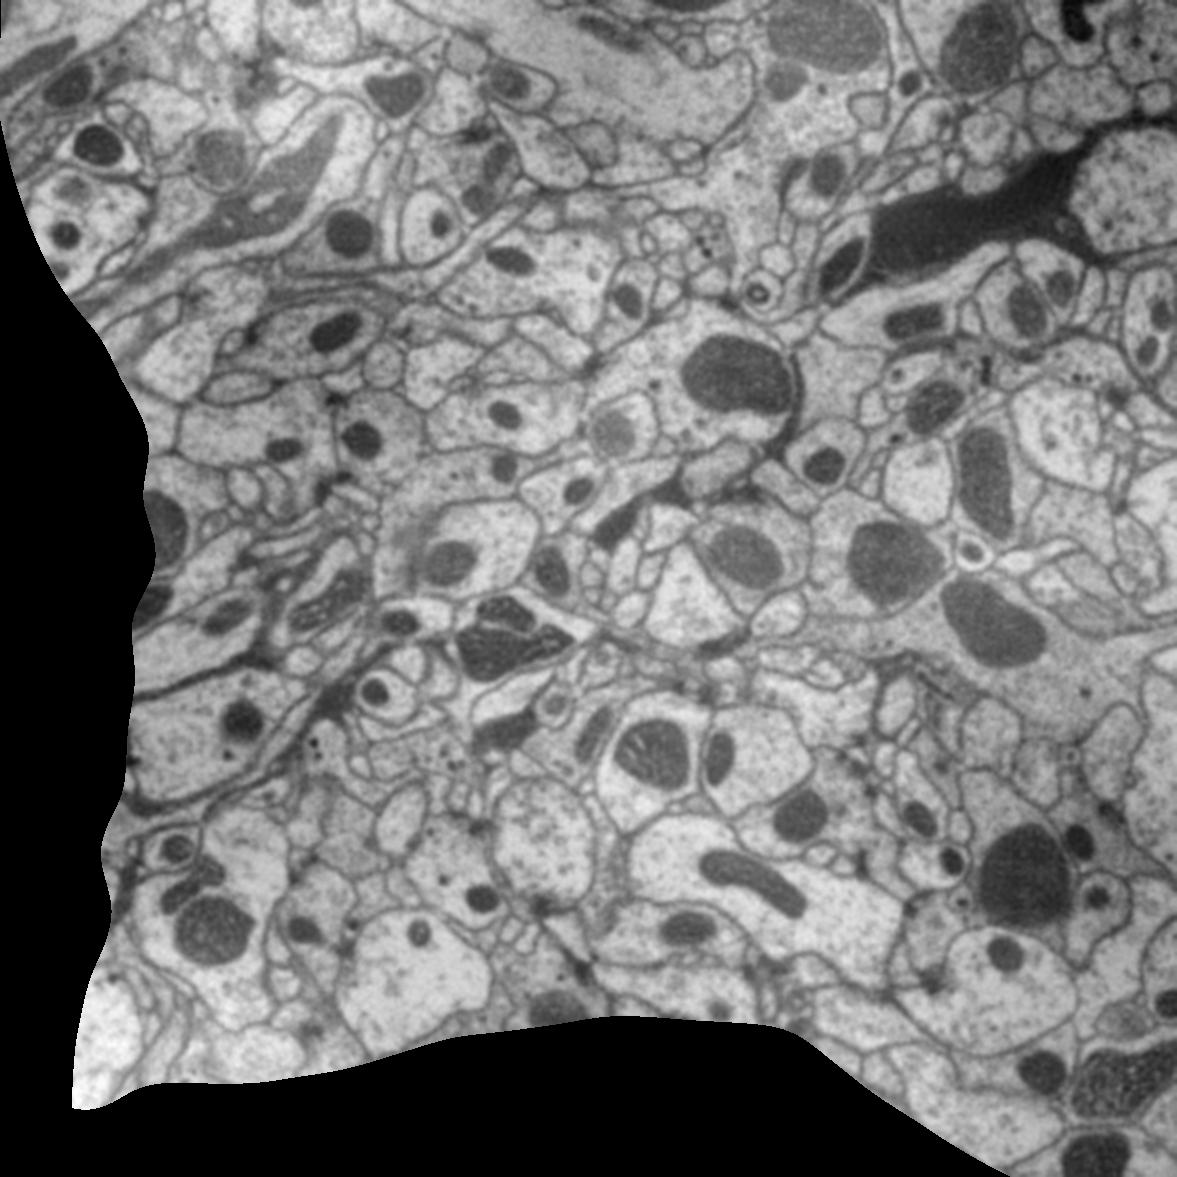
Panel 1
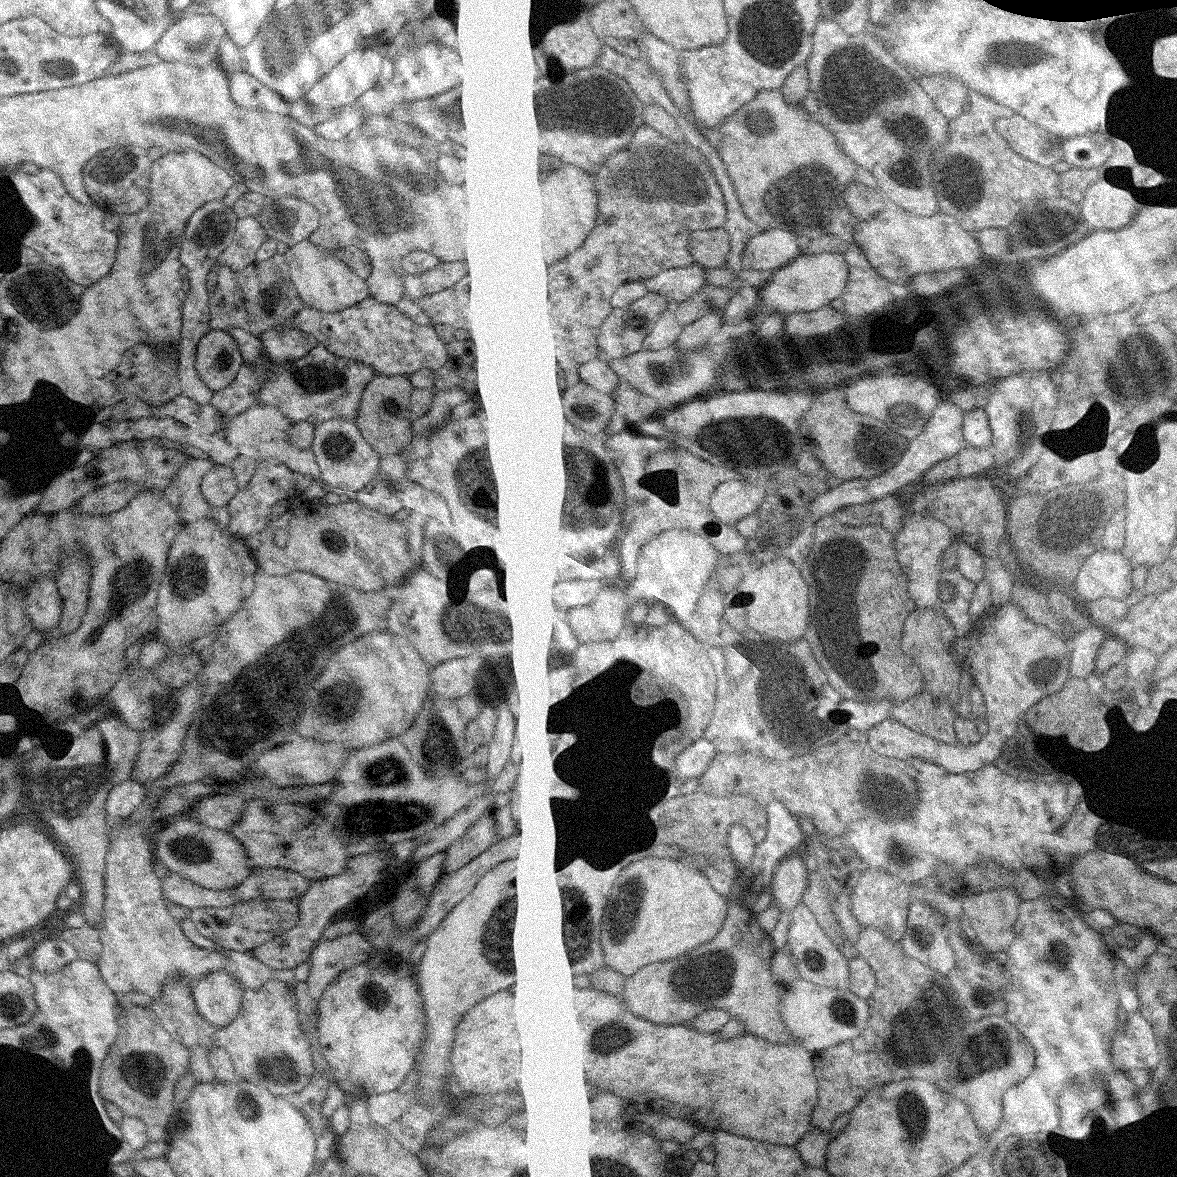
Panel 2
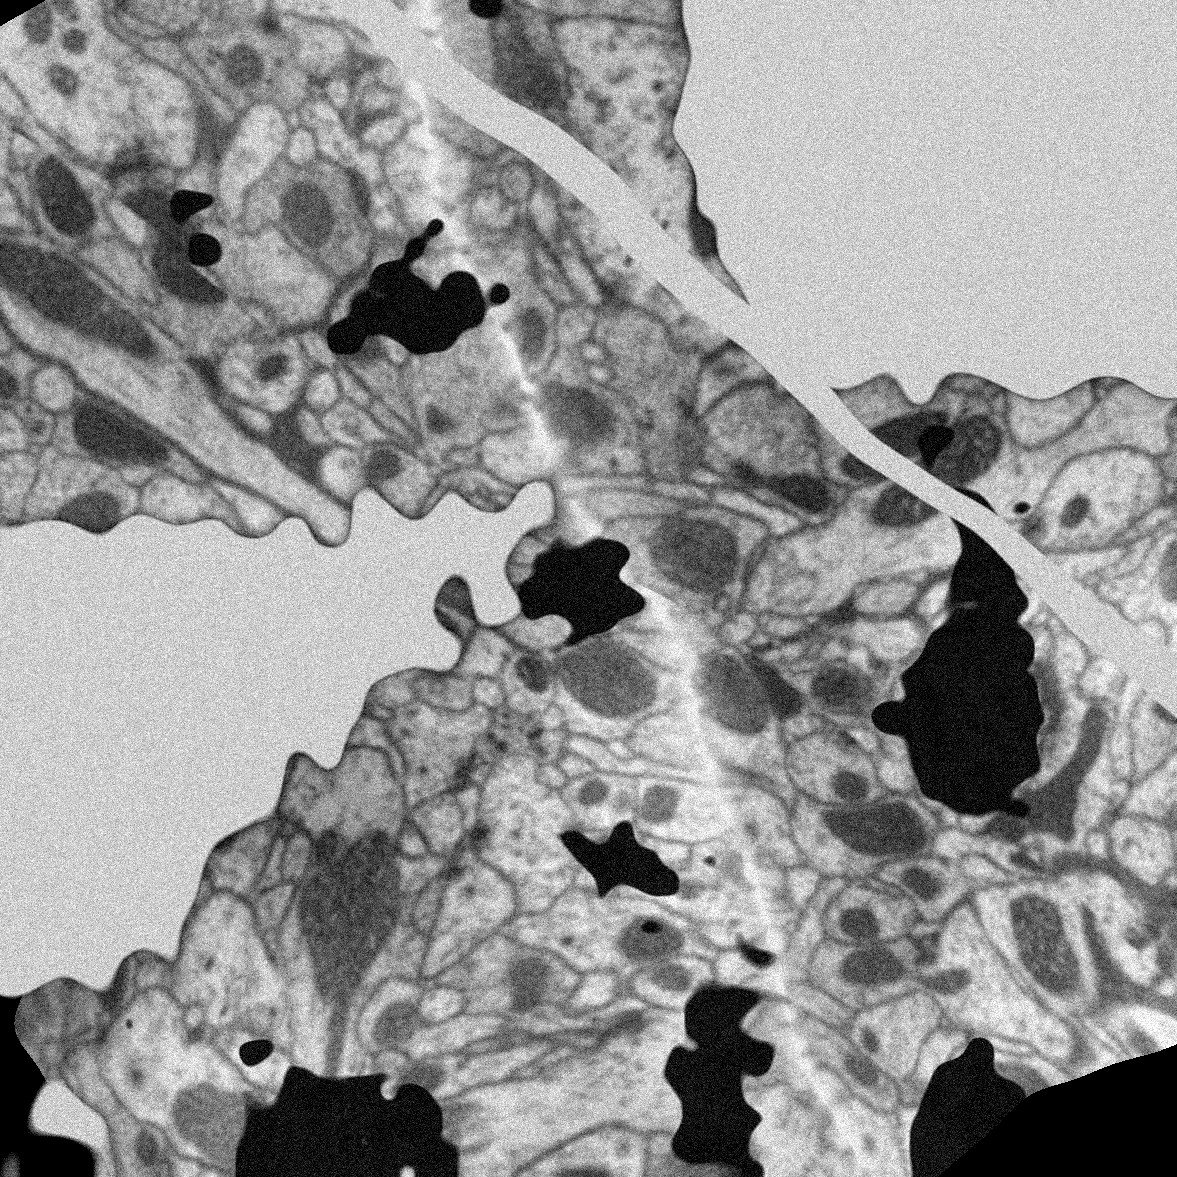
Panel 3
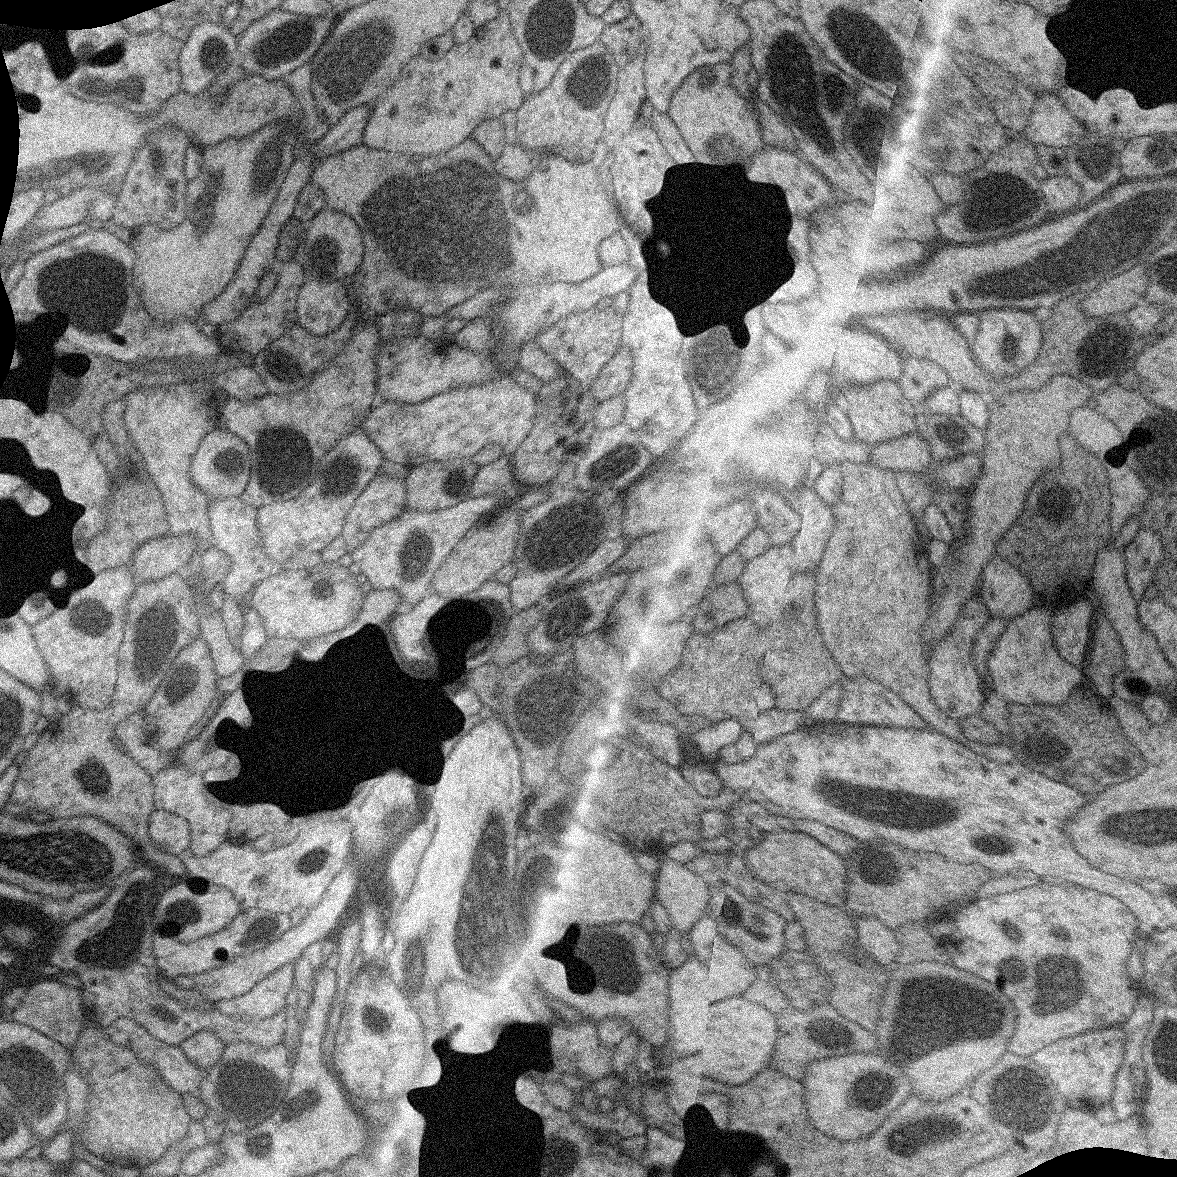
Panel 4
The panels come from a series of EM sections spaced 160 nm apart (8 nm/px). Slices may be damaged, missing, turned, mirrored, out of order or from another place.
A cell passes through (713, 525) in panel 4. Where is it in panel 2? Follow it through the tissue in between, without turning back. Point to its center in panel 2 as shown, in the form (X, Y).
(737, 500)

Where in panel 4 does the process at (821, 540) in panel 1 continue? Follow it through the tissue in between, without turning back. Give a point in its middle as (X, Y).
(737, 672)

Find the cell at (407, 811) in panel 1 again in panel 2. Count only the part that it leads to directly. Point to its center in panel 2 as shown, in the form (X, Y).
(218, 999)

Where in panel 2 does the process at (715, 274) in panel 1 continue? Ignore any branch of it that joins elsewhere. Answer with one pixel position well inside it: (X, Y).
(444, 401)

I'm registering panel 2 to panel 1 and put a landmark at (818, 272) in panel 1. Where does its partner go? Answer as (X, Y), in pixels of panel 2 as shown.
(642, 386)

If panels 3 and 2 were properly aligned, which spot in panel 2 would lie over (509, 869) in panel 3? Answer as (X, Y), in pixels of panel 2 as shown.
(349, 317)

